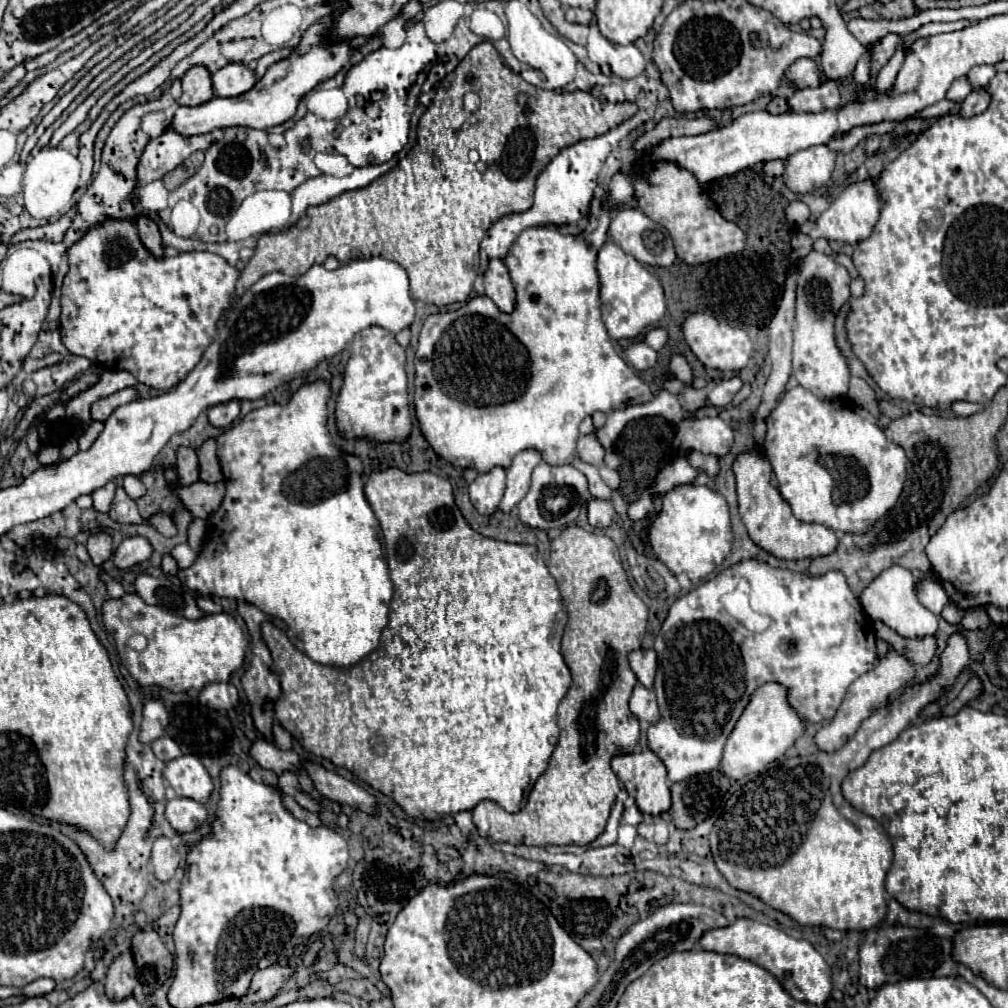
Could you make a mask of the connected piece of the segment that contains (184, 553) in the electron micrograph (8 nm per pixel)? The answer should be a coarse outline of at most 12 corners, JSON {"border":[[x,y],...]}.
{"border":[[187,543],[175,545],[171,555],[179,569],[195,563],[195,553]]}

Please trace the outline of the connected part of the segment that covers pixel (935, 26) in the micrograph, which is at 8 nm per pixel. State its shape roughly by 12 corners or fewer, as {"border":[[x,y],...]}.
{"border":[[969,21],[927,23],[905,37],[905,47],[917,37],[929,37],[945,31],[959,31]]}

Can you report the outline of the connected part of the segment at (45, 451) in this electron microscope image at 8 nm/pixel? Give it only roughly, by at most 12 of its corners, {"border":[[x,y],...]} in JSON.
{"border":[[44,446],[37,453],[42,465],[59,461],[60,449]]}

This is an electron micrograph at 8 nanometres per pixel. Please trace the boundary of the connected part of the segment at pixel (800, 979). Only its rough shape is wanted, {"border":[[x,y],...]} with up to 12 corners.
{"border":[[753,919],[699,939],[771,971],[797,1001],[823,1005],[831,973],[809,941]]}

